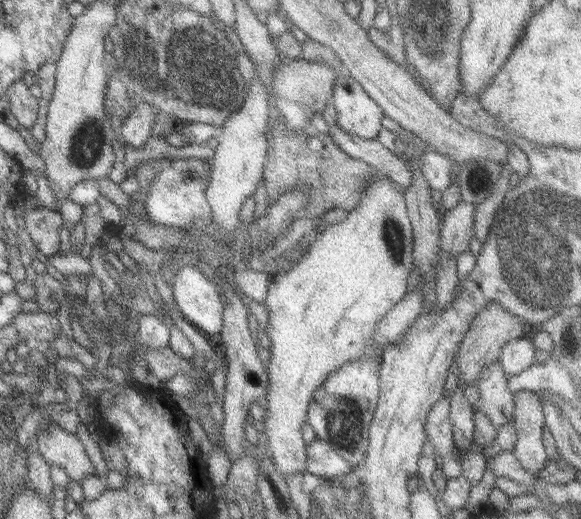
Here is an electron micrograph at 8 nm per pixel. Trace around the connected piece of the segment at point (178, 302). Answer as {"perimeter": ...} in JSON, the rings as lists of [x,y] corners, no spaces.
{"perimeter":[[[197,266],[180,267],[172,290],[176,308],[189,323],[205,333],[221,331],[225,303],[212,278]]]}

